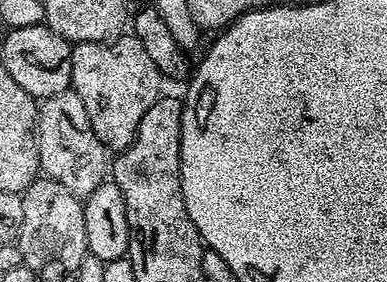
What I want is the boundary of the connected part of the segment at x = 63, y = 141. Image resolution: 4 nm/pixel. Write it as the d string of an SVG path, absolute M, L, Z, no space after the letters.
M69 89L52 98L42 99L37 110L35 143L39 146L40 171L46 177L57 180L57 184L69 188L69 192L73 192L73 196L77 196L80 200L85 200L100 184L108 181L109 151L101 144L101 140L97 140L97 132L93 132L89 124L89 116L85 112L85 104L81 104L81 96L77 96L74 90Z

